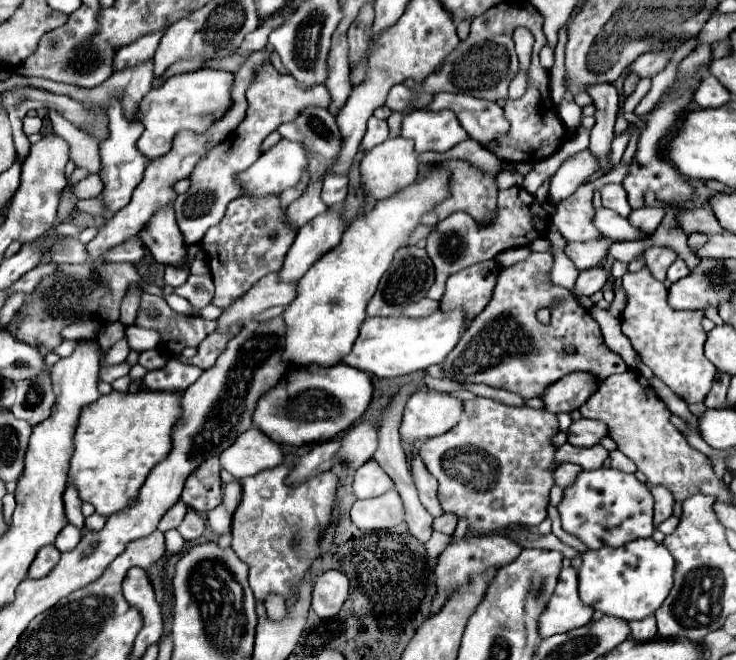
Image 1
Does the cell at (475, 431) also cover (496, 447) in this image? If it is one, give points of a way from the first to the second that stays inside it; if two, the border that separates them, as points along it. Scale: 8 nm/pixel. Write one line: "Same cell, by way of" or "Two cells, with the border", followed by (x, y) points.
Same cell, by way of (476, 441)

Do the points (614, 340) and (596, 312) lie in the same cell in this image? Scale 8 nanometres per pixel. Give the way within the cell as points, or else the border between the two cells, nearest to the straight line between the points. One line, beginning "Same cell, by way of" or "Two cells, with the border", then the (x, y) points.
Same cell, by way of (610, 326)

